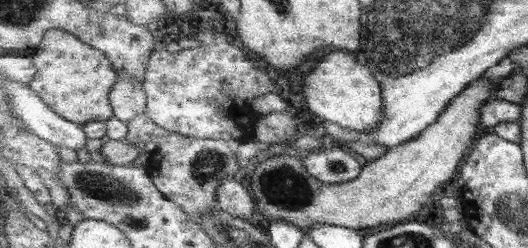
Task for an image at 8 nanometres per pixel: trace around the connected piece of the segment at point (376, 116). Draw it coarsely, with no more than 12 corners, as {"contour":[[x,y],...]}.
{"contour":[[335,50],[303,77],[317,116],[369,133],[383,87],[352,53]]}

